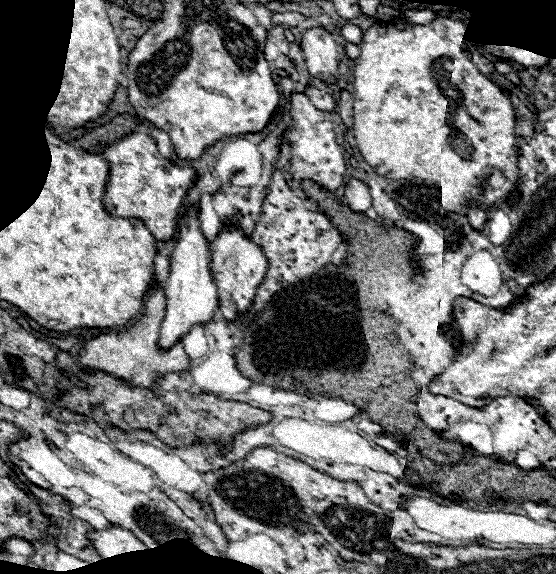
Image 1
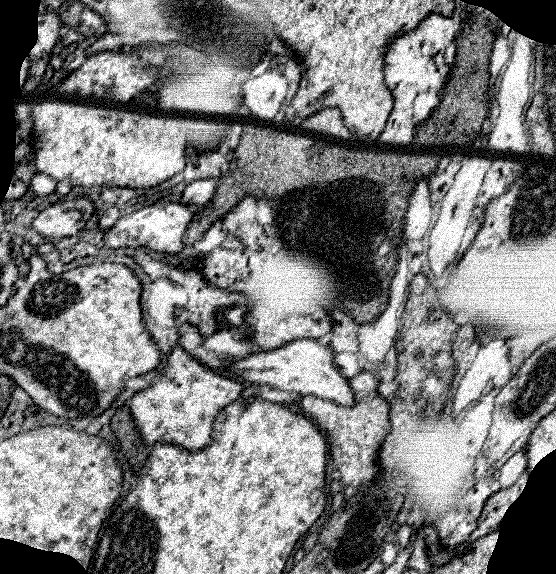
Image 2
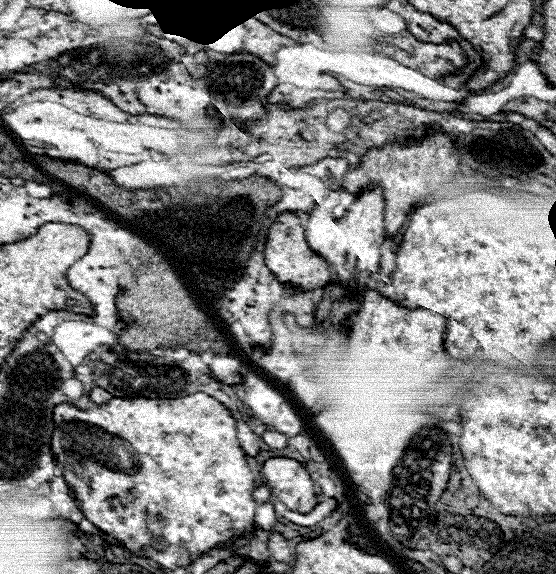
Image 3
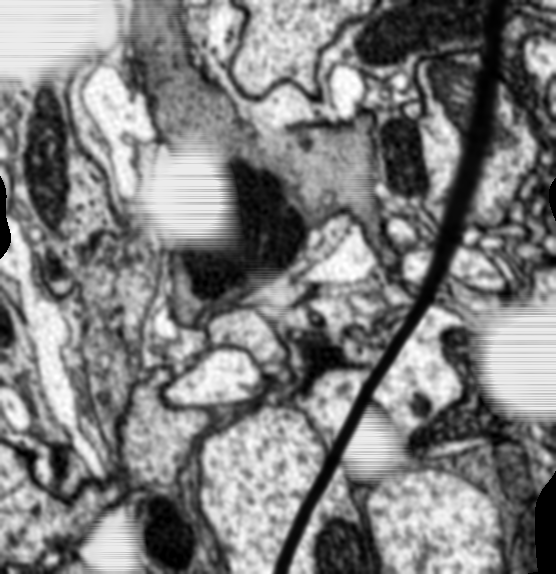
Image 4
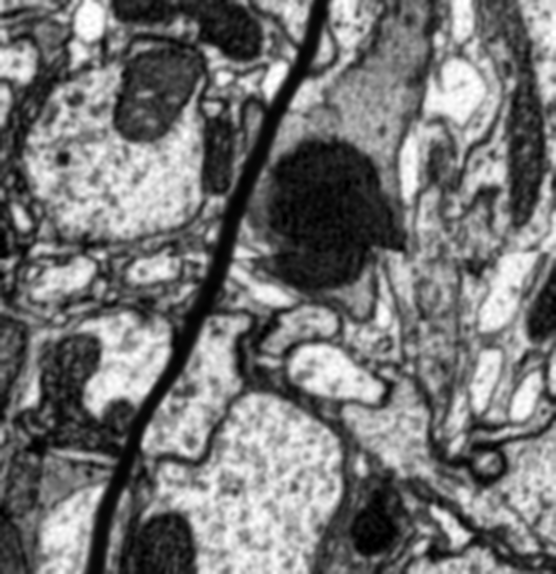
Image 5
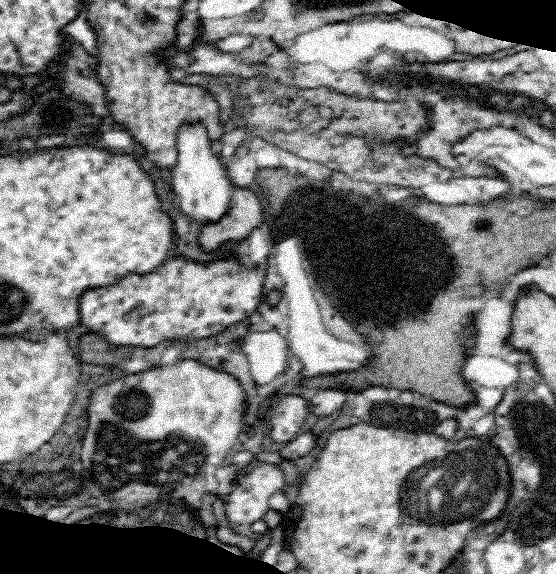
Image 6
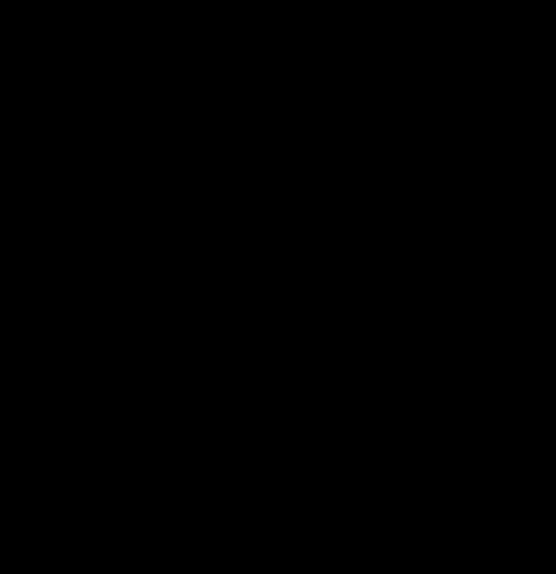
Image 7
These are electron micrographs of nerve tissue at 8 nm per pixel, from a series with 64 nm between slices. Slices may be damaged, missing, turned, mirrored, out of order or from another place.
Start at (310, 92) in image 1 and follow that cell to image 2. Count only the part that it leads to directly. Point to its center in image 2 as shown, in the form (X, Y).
(106, 220)

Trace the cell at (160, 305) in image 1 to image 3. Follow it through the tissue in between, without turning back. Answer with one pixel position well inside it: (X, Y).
(408, 174)

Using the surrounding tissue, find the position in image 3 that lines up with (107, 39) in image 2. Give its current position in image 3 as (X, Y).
(75, 511)

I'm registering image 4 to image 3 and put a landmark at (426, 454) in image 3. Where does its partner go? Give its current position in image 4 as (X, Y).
(436, 438)

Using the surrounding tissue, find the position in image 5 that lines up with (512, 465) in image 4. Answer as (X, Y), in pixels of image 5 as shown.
(24, 478)

